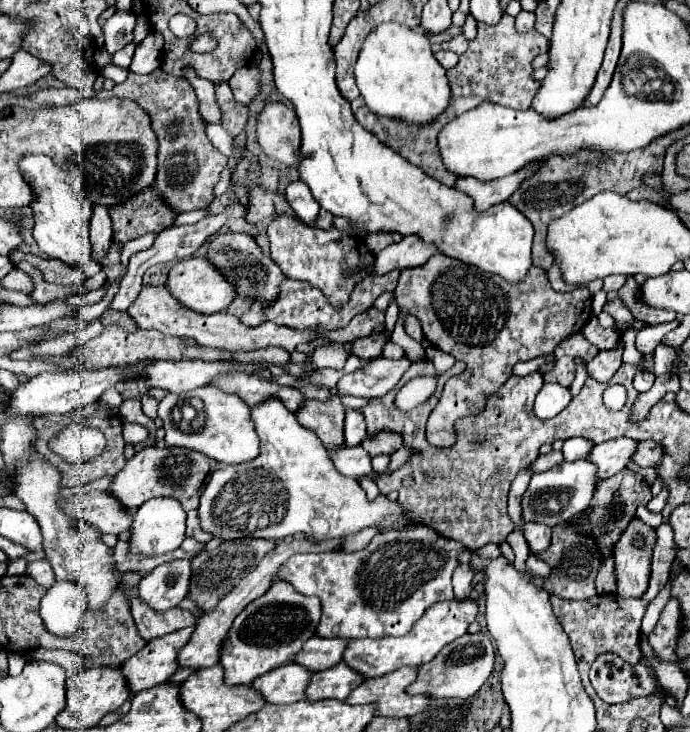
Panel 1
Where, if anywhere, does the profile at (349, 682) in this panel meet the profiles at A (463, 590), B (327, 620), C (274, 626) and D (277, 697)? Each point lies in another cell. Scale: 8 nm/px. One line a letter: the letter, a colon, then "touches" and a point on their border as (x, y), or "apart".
A: apart
B: apart
C: apart
D: touches (308, 685)

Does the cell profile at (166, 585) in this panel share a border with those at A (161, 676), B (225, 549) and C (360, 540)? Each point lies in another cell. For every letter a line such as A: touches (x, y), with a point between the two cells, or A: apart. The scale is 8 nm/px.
A: apart
B: touches (190, 577)
C: apart

